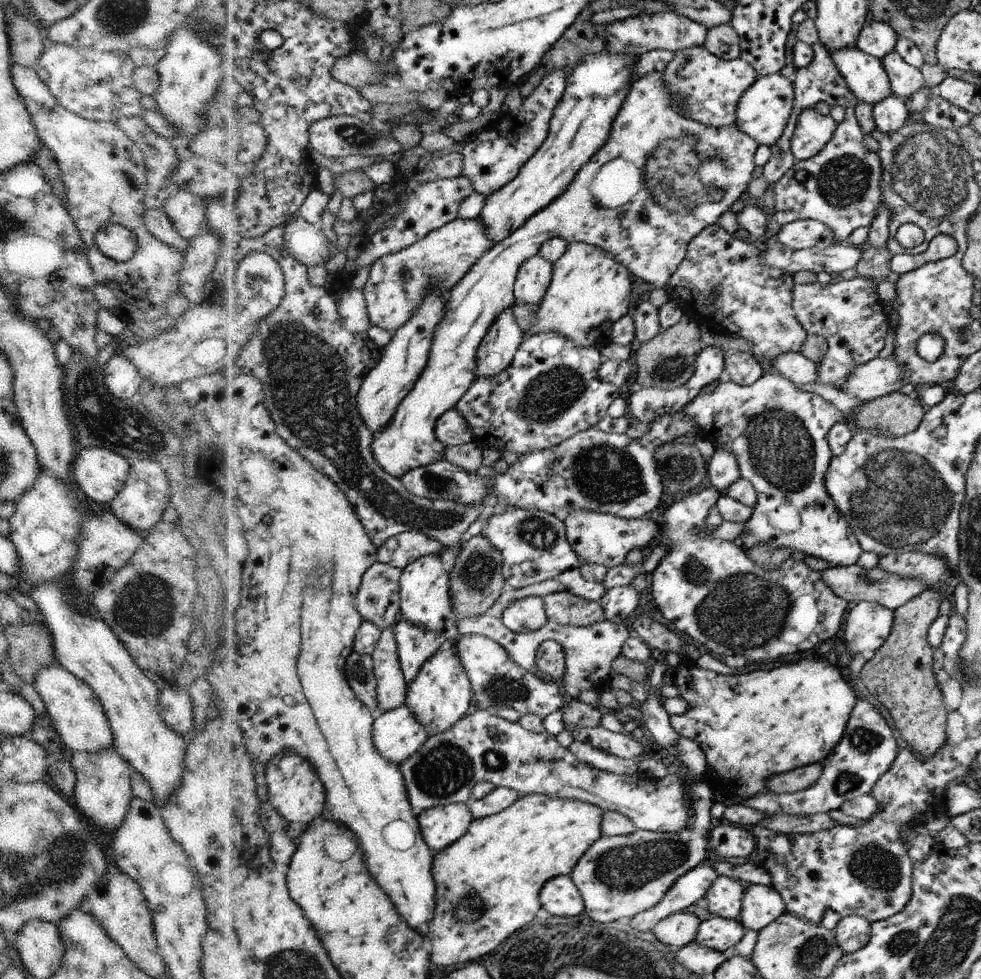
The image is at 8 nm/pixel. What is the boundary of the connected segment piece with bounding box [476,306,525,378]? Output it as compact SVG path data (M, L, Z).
M514 306L506 307L491 324L477 356L477 378L502 372L511 362L525 334L516 320Z

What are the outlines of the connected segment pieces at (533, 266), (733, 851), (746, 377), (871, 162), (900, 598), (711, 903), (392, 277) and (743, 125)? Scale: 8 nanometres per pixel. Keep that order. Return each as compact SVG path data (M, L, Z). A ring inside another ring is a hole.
M540 254L528 259L515 279L514 295L518 305L539 305L554 278L554 264Z
M723 820L709 834L710 848L716 849L717 860L746 858L746 856L754 854L756 843L749 828L739 827Z
M726 352L725 377L739 385L751 385L765 372L751 353Z
M855 107L845 109L844 120L839 124L833 138L818 155L805 161L795 162L776 182L772 183L774 192L774 220L777 226L800 219L812 219L828 225L835 233L835 240L847 241L848 236L859 226L870 226L882 204L880 194L881 157L865 147L863 129L855 115Z
M858 564L847 567L831 566L821 571L821 577L846 602L870 601L881 604L893 611L902 606L908 599L914 598L928 588L927 585L916 579L903 579L888 574L879 566L872 570L862 568Z
M719 875L705 896L709 912L725 919L738 919L742 914L746 889L739 881L726 875Z
M460 218L431 232L419 243L399 253L383 256L373 264L366 286L367 303L373 324L397 333L415 318L432 293L440 290L450 295L451 290L460 284L474 264L492 246L493 241L487 238L480 218Z
M781 73L758 78L754 86L740 98L734 125L743 133L747 133L759 145L772 147L783 135L787 124L790 122L794 108L794 94L793 79L785 78Z

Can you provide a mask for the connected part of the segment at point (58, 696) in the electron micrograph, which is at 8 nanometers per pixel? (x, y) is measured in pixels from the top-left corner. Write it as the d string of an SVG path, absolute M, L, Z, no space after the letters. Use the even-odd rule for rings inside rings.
M54 664L39 670L33 687L40 695L56 732L72 752L99 753L114 744L110 721L92 688L71 672Z

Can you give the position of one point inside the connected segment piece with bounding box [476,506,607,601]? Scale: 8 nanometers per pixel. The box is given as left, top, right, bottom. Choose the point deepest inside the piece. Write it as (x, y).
(534, 544)

